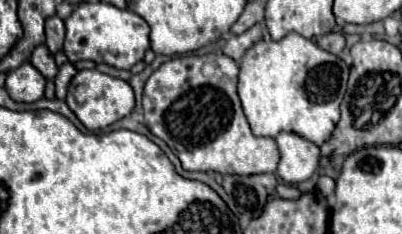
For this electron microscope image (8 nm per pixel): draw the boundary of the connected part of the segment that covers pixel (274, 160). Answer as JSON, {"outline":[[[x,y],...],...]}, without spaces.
{"outline":[[[223,53],[209,55],[191,55],[191,57],[175,57],[165,61],[145,83],[143,91],[143,125],[163,139],[173,153],[179,157],[183,169],[187,171],[217,171],[221,175],[255,175],[255,173],[275,173],[281,151],[271,137],[255,137],[249,129],[249,123],[243,115],[241,101],[237,97],[237,75],[239,65],[225,57]]]}

